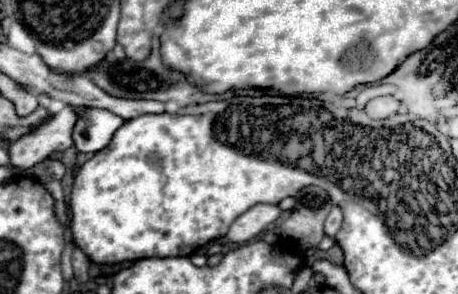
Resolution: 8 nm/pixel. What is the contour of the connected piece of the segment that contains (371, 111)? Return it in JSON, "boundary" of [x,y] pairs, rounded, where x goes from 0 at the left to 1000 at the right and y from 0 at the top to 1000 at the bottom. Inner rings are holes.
{"boundary":[[[832,327],[832,333],[814,333],[801,347],[797,361],[797,381],[810,395],[810,401],[845,401],[854,388],[862,388],[871,367],[871,347],[854,327]]]}

